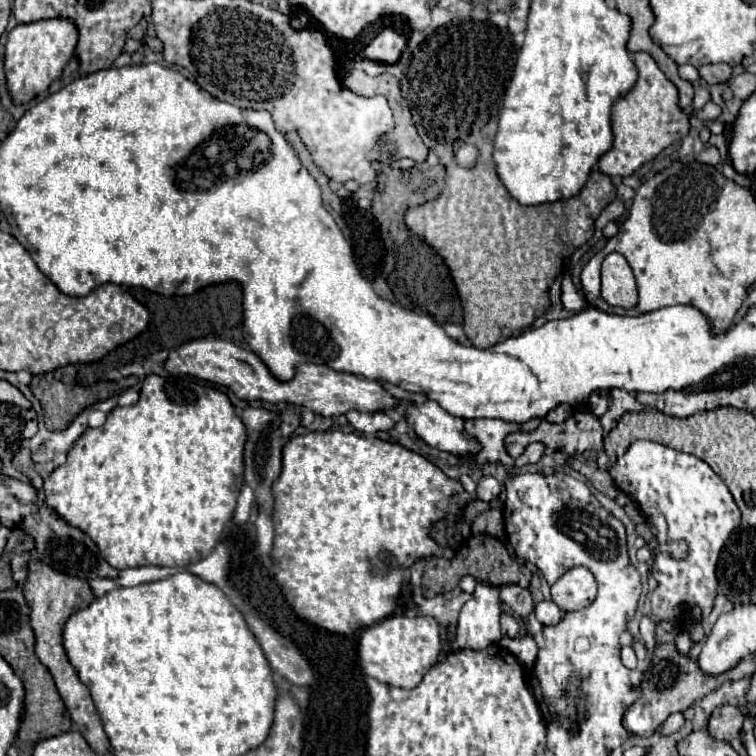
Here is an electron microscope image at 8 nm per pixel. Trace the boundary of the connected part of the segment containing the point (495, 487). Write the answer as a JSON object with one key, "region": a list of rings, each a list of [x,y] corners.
{"region":[[[483,476],[477,484],[477,498],[485,500],[485,502],[491,502],[495,500],[497,496],[501,494],[501,482],[493,476]]]}

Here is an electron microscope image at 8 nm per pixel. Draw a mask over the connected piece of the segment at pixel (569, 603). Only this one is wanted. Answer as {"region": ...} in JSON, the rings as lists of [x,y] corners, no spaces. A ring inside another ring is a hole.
{"region":[[[577,566],[567,570],[553,586],[551,586],[551,598],[553,602],[565,610],[581,610],[589,606],[597,596],[597,582],[591,570],[585,566]]]}

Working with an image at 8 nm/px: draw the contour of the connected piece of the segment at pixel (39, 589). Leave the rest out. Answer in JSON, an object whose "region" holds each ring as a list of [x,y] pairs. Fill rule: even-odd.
{"region":[[[31,560],[31,562],[27,562],[27,568],[29,568],[29,576],[23,584],[23,596],[25,596],[27,604],[31,606],[31,628],[33,628],[35,638],[37,638],[35,654],[41,660],[41,664],[47,666],[47,670],[51,672],[51,676],[55,680],[55,686],[61,694],[61,700],[65,702],[65,708],[67,708],[73,724],[77,726],[77,730],[85,736],[85,740],[89,742],[89,746],[97,754],[105,754],[105,752],[109,752],[109,740],[103,732],[99,714],[95,710],[95,704],[91,700],[91,694],[89,694],[87,686],[81,686],[81,680],[77,678],[75,668],[69,664],[67,654],[65,654],[63,644],[61,644],[61,632],[63,632],[63,626],[65,626],[67,618],[75,610],[85,608],[95,600],[95,596],[91,592],[91,586],[89,586],[87,580],[59,574],[57,570],[51,570],[51,566],[47,566],[43,562],[33,562]]]}

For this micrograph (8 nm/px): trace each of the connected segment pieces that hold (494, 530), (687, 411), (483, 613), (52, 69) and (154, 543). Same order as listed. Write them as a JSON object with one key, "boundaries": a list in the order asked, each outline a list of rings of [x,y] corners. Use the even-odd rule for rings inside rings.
{"boundaries":[[[[489,508],[485,512],[481,512],[475,522],[471,524],[471,532],[473,534],[489,534],[495,538],[503,538],[505,536],[505,528],[503,528],[503,514],[499,508]]],[[[667,390],[667,394],[635,394],[635,398],[643,406],[655,408],[675,418],[689,418],[697,412],[719,408],[719,390],[701,390],[701,392]]],[[[477,582],[471,600],[465,602],[459,614],[459,626],[455,640],[451,644],[453,650],[485,650],[489,644],[501,640],[499,630],[501,616],[501,600],[499,590]]],[[[49,18],[31,24],[17,24],[7,36],[5,48],[5,74],[7,86],[13,94],[13,102],[29,102],[37,94],[45,92],[49,84],[61,76],[63,68],[75,54],[77,26],[71,18]]],[[[149,374],[143,382],[141,388],[141,398],[133,406],[117,406],[109,412],[107,422],[99,428],[87,428],[83,436],[73,444],[73,448],[67,454],[67,462],[51,472],[51,476],[43,484],[43,492],[47,496],[45,504],[57,512],[67,524],[83,530],[85,534],[91,536],[91,540],[97,544],[99,552],[103,558],[117,570],[123,568],[139,568],[139,566],[189,566],[205,556],[209,556],[217,542],[222,538],[224,530],[228,525],[228,520],[233,516],[235,502],[239,496],[239,490],[243,486],[243,446],[247,440],[247,430],[241,418],[235,414],[233,404],[229,402],[227,394],[211,388],[197,384],[189,378],[163,378],[157,374]]]]}

